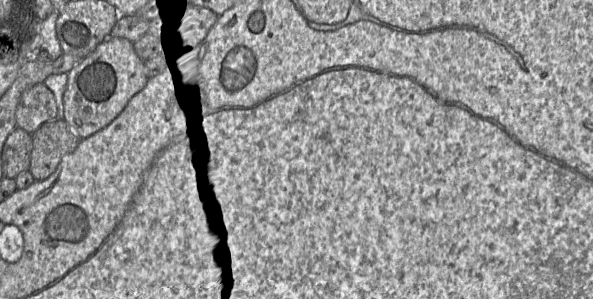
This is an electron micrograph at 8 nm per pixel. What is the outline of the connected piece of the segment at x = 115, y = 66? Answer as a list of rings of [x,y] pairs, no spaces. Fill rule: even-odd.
[[[107,37],[68,72],[63,95],[64,120],[79,138],[87,138],[108,126],[147,83],[143,61],[126,38]]]

